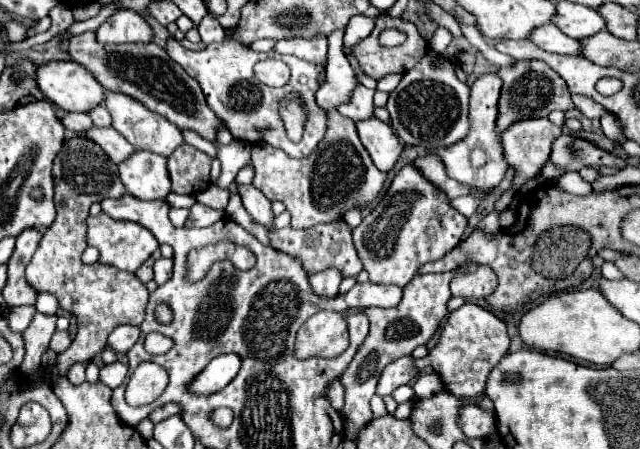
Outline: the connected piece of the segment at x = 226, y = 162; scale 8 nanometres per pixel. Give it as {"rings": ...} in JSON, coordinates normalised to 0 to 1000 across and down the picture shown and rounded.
{"rings":[[[333,312],[333,321],[339,325],[339,352],[345,356],[345,392],[336,401],[336,414],[358,419],[370,383],[392,361],[392,343],[386,339],[386,321],[373,312],[361,321],[345,321],[342,312]]]}

